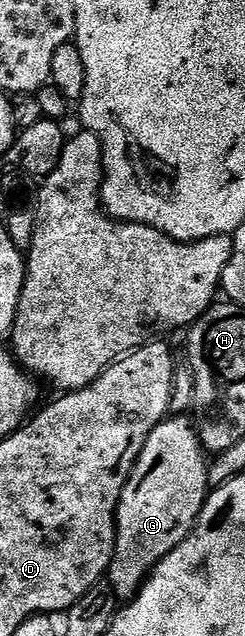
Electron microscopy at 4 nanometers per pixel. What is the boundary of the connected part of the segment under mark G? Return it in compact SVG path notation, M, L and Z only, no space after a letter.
M167 417L148 433L144 449L140 449L134 462L132 473L120 493L116 516L116 534L114 537L114 555L110 559L108 583L113 594L130 597L146 582L159 559L163 559L188 537L194 527L198 514L206 503L206 496L211 490L210 468L207 452L202 450L198 432L191 420L186 417Z

